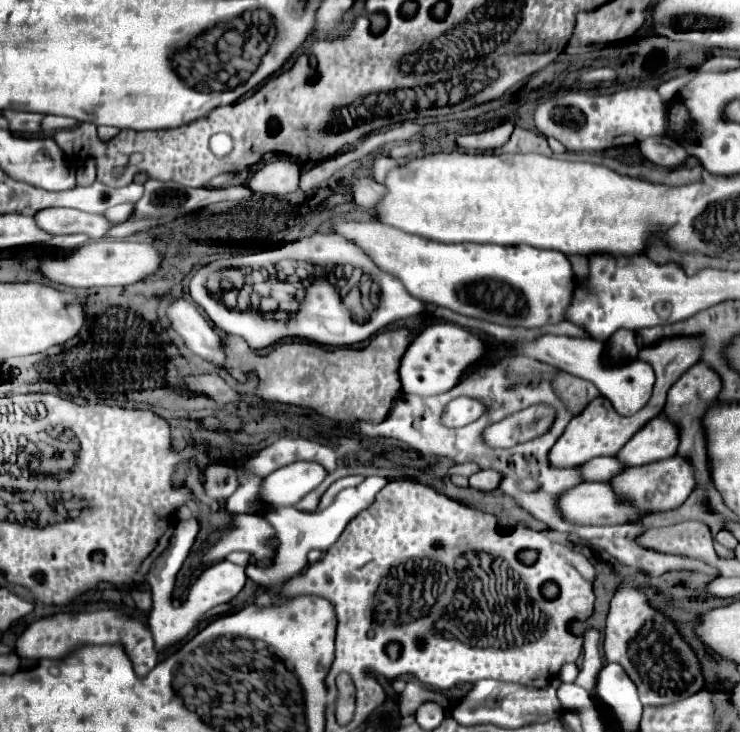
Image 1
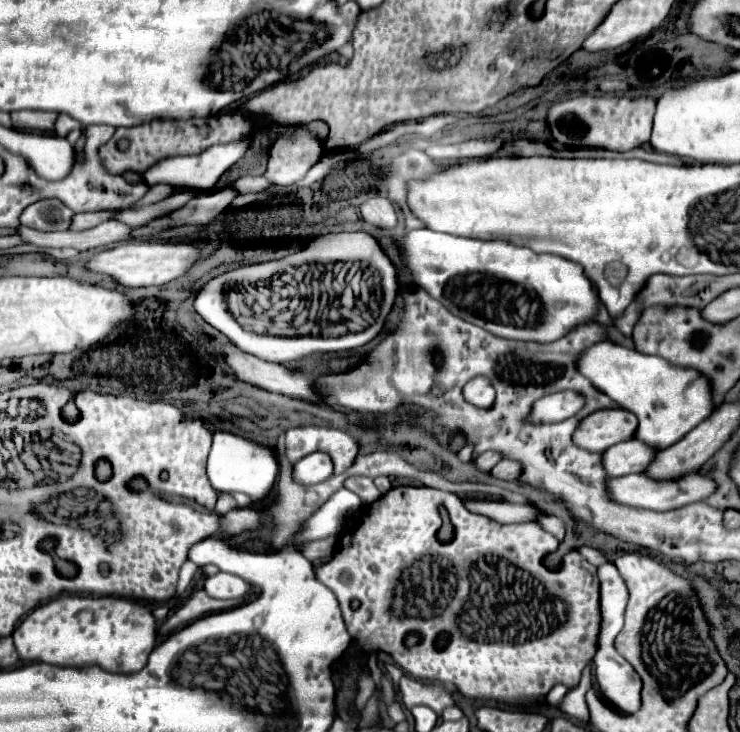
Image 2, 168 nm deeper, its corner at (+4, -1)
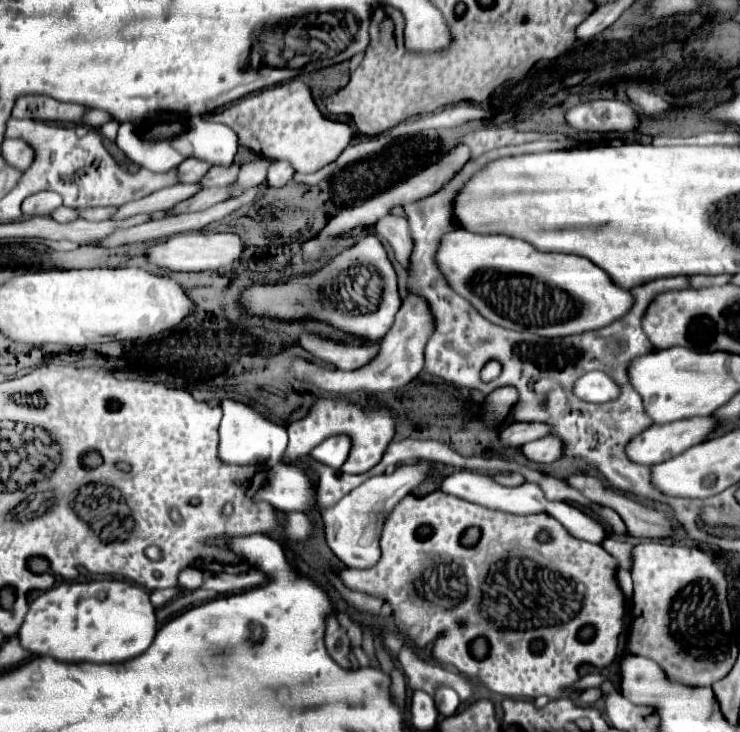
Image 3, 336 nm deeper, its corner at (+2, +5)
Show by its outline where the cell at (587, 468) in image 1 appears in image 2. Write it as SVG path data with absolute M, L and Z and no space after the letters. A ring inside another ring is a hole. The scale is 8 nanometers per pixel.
M633 438L607 448L603 452L603 468L609 478L643 472L655 454L657 452L653 452L653 448L645 448L645 444Z

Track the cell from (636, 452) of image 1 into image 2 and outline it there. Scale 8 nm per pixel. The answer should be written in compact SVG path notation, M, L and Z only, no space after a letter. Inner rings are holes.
M611 340L585 348L577 356L577 370L599 392L605 392L613 402L637 416L635 438L655 450L663 450L679 442L711 414L711 388L705 376L695 370L675 368L659 356L645 356Z

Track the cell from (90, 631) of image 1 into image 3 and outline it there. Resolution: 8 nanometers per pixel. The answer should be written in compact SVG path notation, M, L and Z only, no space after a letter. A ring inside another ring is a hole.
M123 580L63 582L43 592L19 628L25 650L37 656L51 656L61 662L123 662L147 650L157 632L155 608L149 594Z

